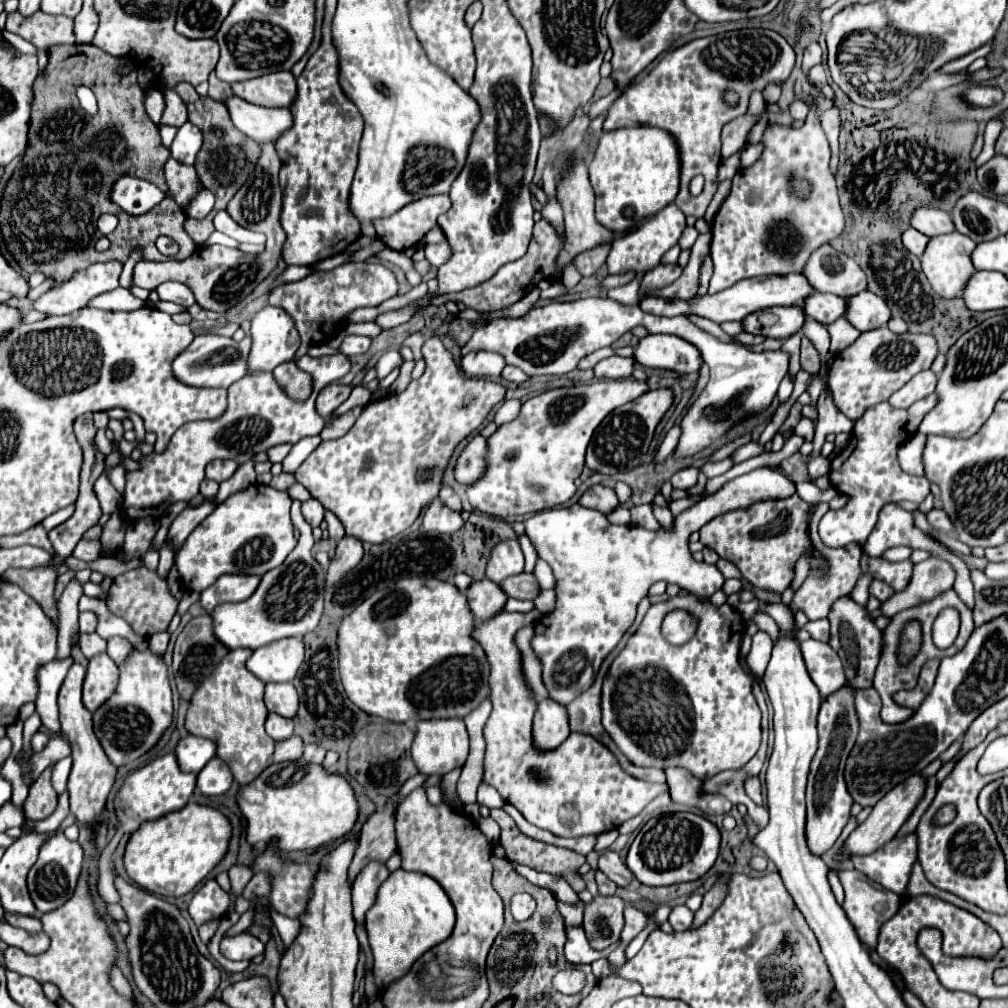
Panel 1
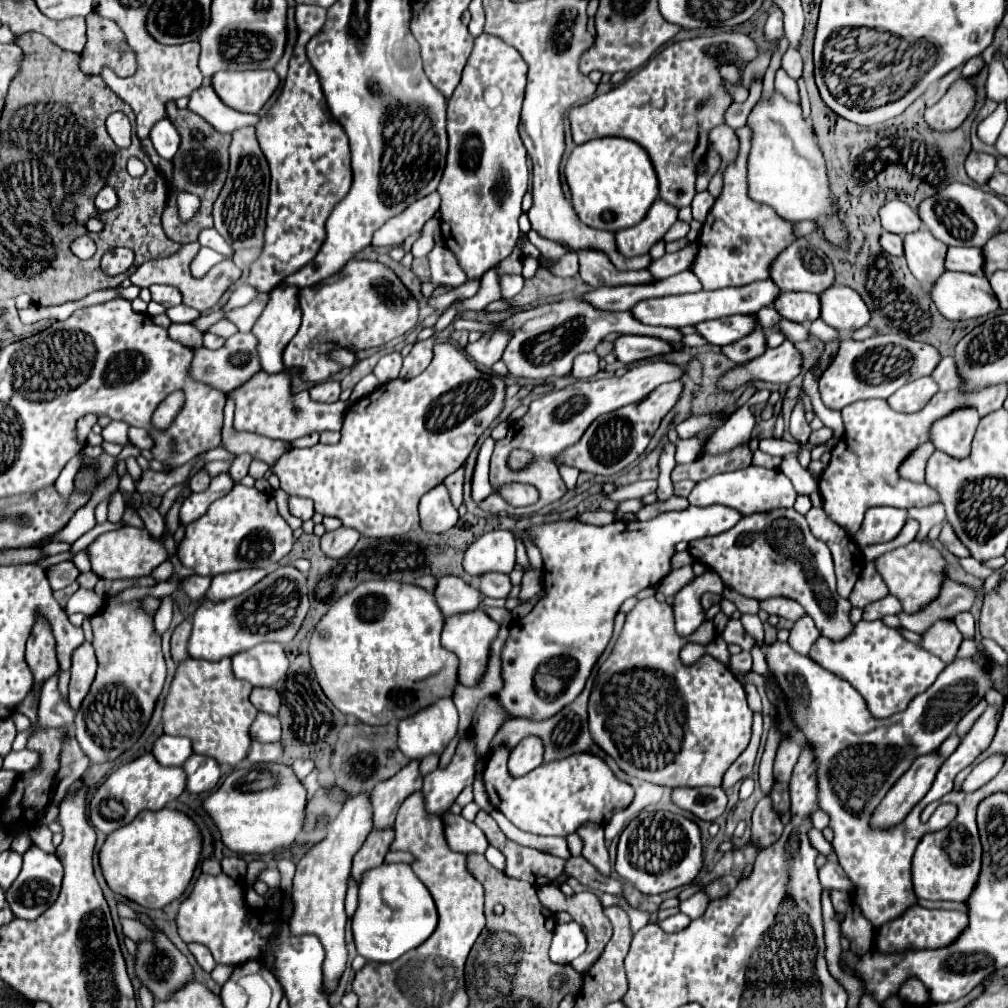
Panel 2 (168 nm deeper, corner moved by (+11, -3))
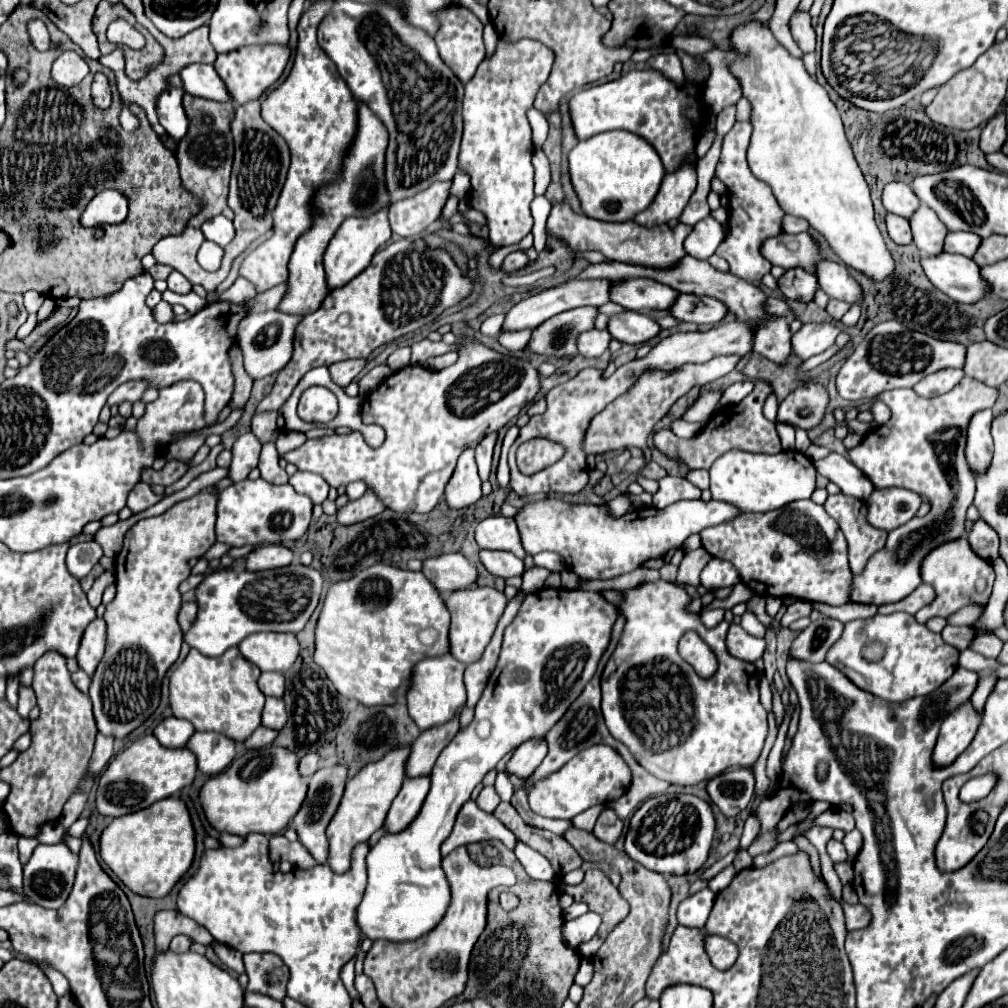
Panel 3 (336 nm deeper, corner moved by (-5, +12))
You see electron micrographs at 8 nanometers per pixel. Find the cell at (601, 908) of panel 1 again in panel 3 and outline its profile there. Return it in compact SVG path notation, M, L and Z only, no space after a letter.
M588 868L584 880L576 886L568 886L566 892L574 900L586 902L590 912L596 912L602 918L598 934L590 942L578 946L578 952L584 958L590 958L596 954L596 948L602 946L614 926L628 916L628 902L620 896L618 888L608 880L608 876L598 868Z

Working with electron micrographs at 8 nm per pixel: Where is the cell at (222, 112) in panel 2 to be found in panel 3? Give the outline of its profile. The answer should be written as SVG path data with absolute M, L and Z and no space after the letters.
M188 64L186 68L182 68L178 76L184 84L184 90L192 96L200 96L216 102L232 100L230 94L226 92L222 78L216 74L214 66L210 64Z

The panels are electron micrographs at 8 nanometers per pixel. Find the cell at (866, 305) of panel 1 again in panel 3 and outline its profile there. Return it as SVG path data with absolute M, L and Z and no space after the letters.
M818 260L816 264L816 278L820 288L836 300L844 300L848 304L860 302L862 300L862 292L858 282L850 276L850 272L846 270L844 264L838 262L830 262L830 260Z

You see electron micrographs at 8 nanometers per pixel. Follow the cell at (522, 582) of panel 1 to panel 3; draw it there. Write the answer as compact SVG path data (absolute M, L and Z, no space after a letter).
M480 550L480 560L486 566L486 570L500 578L510 576L522 576L524 564L520 558L516 558L512 552L498 552L498 550Z

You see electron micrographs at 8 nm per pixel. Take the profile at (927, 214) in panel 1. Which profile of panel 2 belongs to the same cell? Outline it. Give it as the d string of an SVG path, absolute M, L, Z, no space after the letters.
M888 201L880 209L880 219L882 219L884 231L896 233L896 235L908 235L912 231L922 229L918 211L908 207L908 203L904 201Z

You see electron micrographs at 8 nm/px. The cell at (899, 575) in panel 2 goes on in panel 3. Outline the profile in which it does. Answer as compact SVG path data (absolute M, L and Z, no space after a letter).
M960 538L960 540L954 540L954 542L946 542L942 546L934 548L922 562L922 580L936 590L936 600L932 604L924 606L922 610L918 610L914 614L914 618L920 624L926 624L926 620L930 620L934 616L948 618L950 614L958 612L966 604L986 606L988 598L992 594L994 578L996 576L994 576L992 564L988 560L982 560L980 556L976 556L966 538Z

